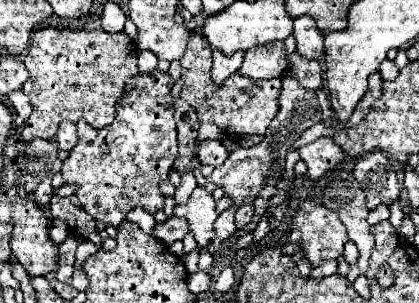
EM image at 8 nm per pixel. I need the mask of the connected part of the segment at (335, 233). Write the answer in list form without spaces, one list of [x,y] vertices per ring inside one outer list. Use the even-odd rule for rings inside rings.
[[[302,200],[302,202],[300,202],[298,210],[296,210],[294,216],[292,216],[292,230],[290,230],[288,242],[298,244],[298,246],[302,248],[304,258],[310,262],[312,268],[320,266],[322,260],[340,258],[346,240],[348,240],[346,228],[344,228],[344,224],[340,222],[340,218],[338,218],[336,212],[328,210],[328,208],[322,206],[322,204],[310,202],[310,200]]]

